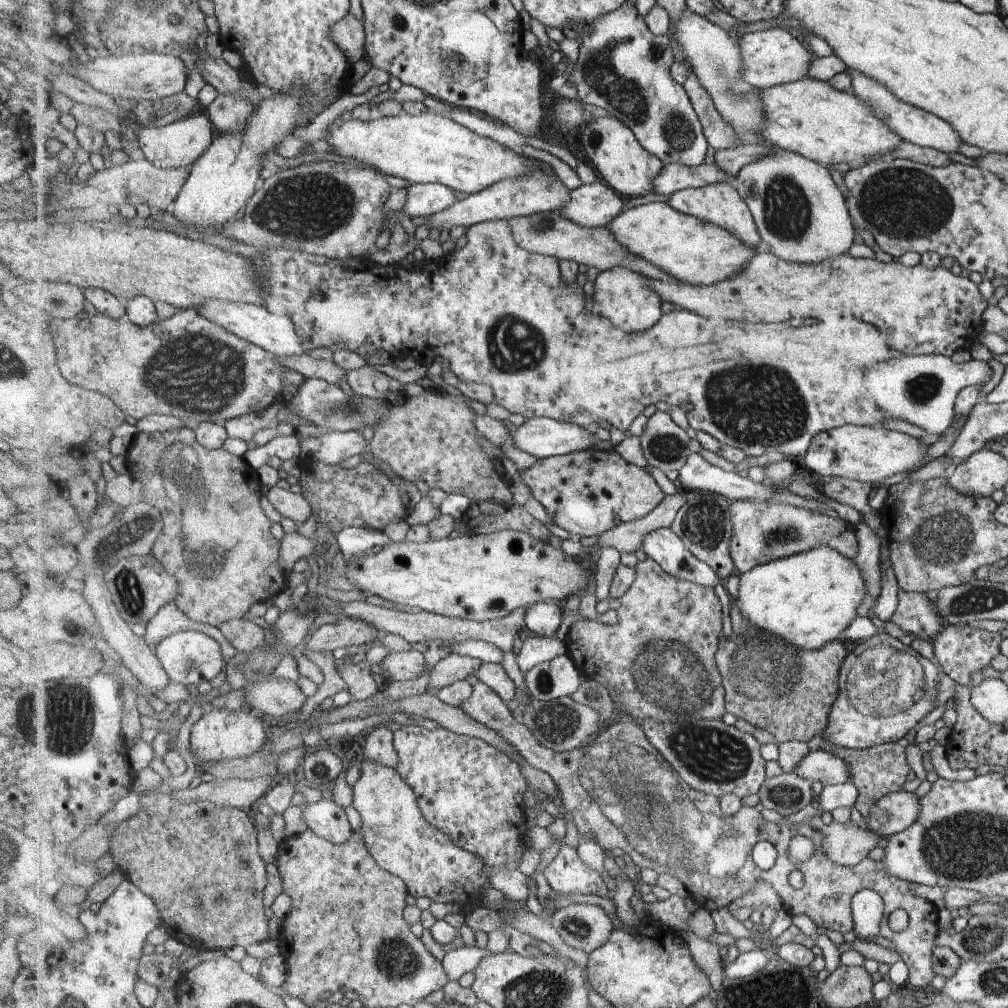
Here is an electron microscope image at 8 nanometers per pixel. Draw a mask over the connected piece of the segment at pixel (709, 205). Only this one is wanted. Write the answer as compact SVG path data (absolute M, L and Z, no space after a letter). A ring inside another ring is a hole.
M721 181L705 185L703 188L689 187L671 195L667 202L679 212L725 227L749 246L756 248L757 244L762 241L754 214L751 214L750 206L747 204L746 199L742 197L735 184Z

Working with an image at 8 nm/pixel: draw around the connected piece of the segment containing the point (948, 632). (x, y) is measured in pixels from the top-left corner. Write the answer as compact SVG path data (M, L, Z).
M945 625L931 640L933 645L933 661L938 663L940 671L960 685L967 685L973 672L990 666L989 661L999 653L998 644L1002 639L999 633L969 625Z

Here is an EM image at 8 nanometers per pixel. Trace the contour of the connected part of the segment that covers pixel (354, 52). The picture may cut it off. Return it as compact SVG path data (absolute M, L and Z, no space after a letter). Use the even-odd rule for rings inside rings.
M350 12L330 30L330 39L345 53L350 64L366 59L365 22Z

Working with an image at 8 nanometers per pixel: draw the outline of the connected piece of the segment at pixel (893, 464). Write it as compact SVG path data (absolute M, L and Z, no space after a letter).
M845 425L819 433L811 443L806 457L799 461L821 476L845 477L879 486L887 476L917 469L929 446L905 433L875 427Z

